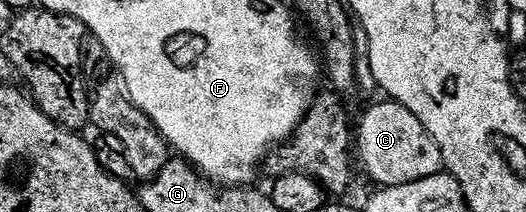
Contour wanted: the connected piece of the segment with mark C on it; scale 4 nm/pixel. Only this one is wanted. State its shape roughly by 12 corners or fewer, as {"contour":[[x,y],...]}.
{"contour":[[388,98],[356,121],[355,148],[377,186],[443,168],[411,110]]}

